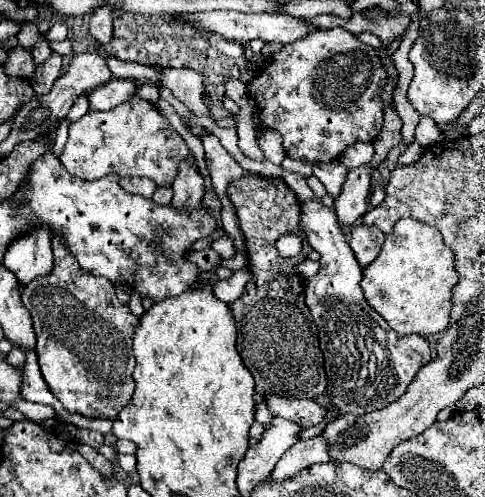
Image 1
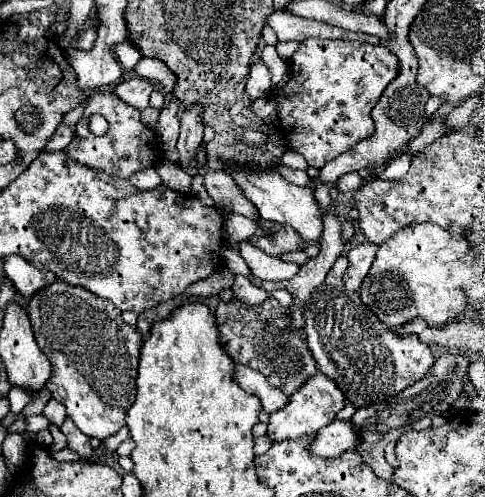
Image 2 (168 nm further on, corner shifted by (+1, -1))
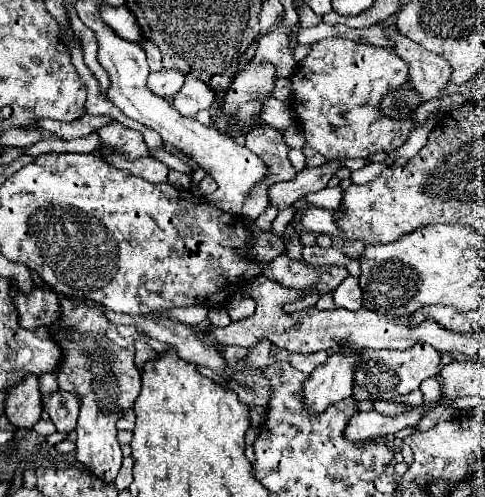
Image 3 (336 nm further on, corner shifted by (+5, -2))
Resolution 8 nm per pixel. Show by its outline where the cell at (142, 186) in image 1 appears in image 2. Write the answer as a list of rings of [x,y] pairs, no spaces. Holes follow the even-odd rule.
[[[149,166],[149,168],[143,168],[143,170],[135,172],[131,176],[131,182],[133,182],[133,186],[139,186],[141,190],[151,190],[151,188],[161,184],[161,178],[159,178],[157,170],[153,166]]]

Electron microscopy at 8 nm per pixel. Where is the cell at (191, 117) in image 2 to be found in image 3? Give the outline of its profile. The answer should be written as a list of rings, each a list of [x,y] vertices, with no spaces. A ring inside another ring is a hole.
[[[187,79],[185,85],[175,93],[173,107],[183,117],[195,117],[201,109],[211,107],[215,101],[215,93],[197,79]]]

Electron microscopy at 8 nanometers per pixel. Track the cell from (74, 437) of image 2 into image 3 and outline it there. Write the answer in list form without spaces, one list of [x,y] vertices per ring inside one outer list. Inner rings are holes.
[[[57,391],[49,397],[43,397],[43,409],[49,413],[59,433],[71,433],[77,425],[79,399],[73,393]]]

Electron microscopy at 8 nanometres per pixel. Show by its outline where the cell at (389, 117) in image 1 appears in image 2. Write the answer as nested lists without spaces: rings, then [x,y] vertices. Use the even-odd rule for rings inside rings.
[[[336,183],[322,184],[318,186],[315,190],[314,196],[321,209],[328,208],[328,206],[332,203],[332,199],[329,194],[331,186],[336,186]]]

